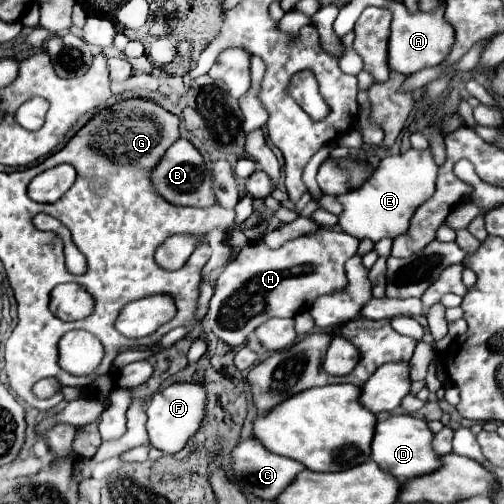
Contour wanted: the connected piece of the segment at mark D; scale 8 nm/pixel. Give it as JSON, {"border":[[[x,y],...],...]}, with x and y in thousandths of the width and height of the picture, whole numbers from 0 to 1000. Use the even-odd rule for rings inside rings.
{"border":[[[756,825],[752,841],[744,845],[740,865],[740,901],[736,909],[792,952],[815,952],[827,944],[843,944],[875,929],[875,905],[859,893],[859,857],[851,853],[847,837],[823,825]]]}

